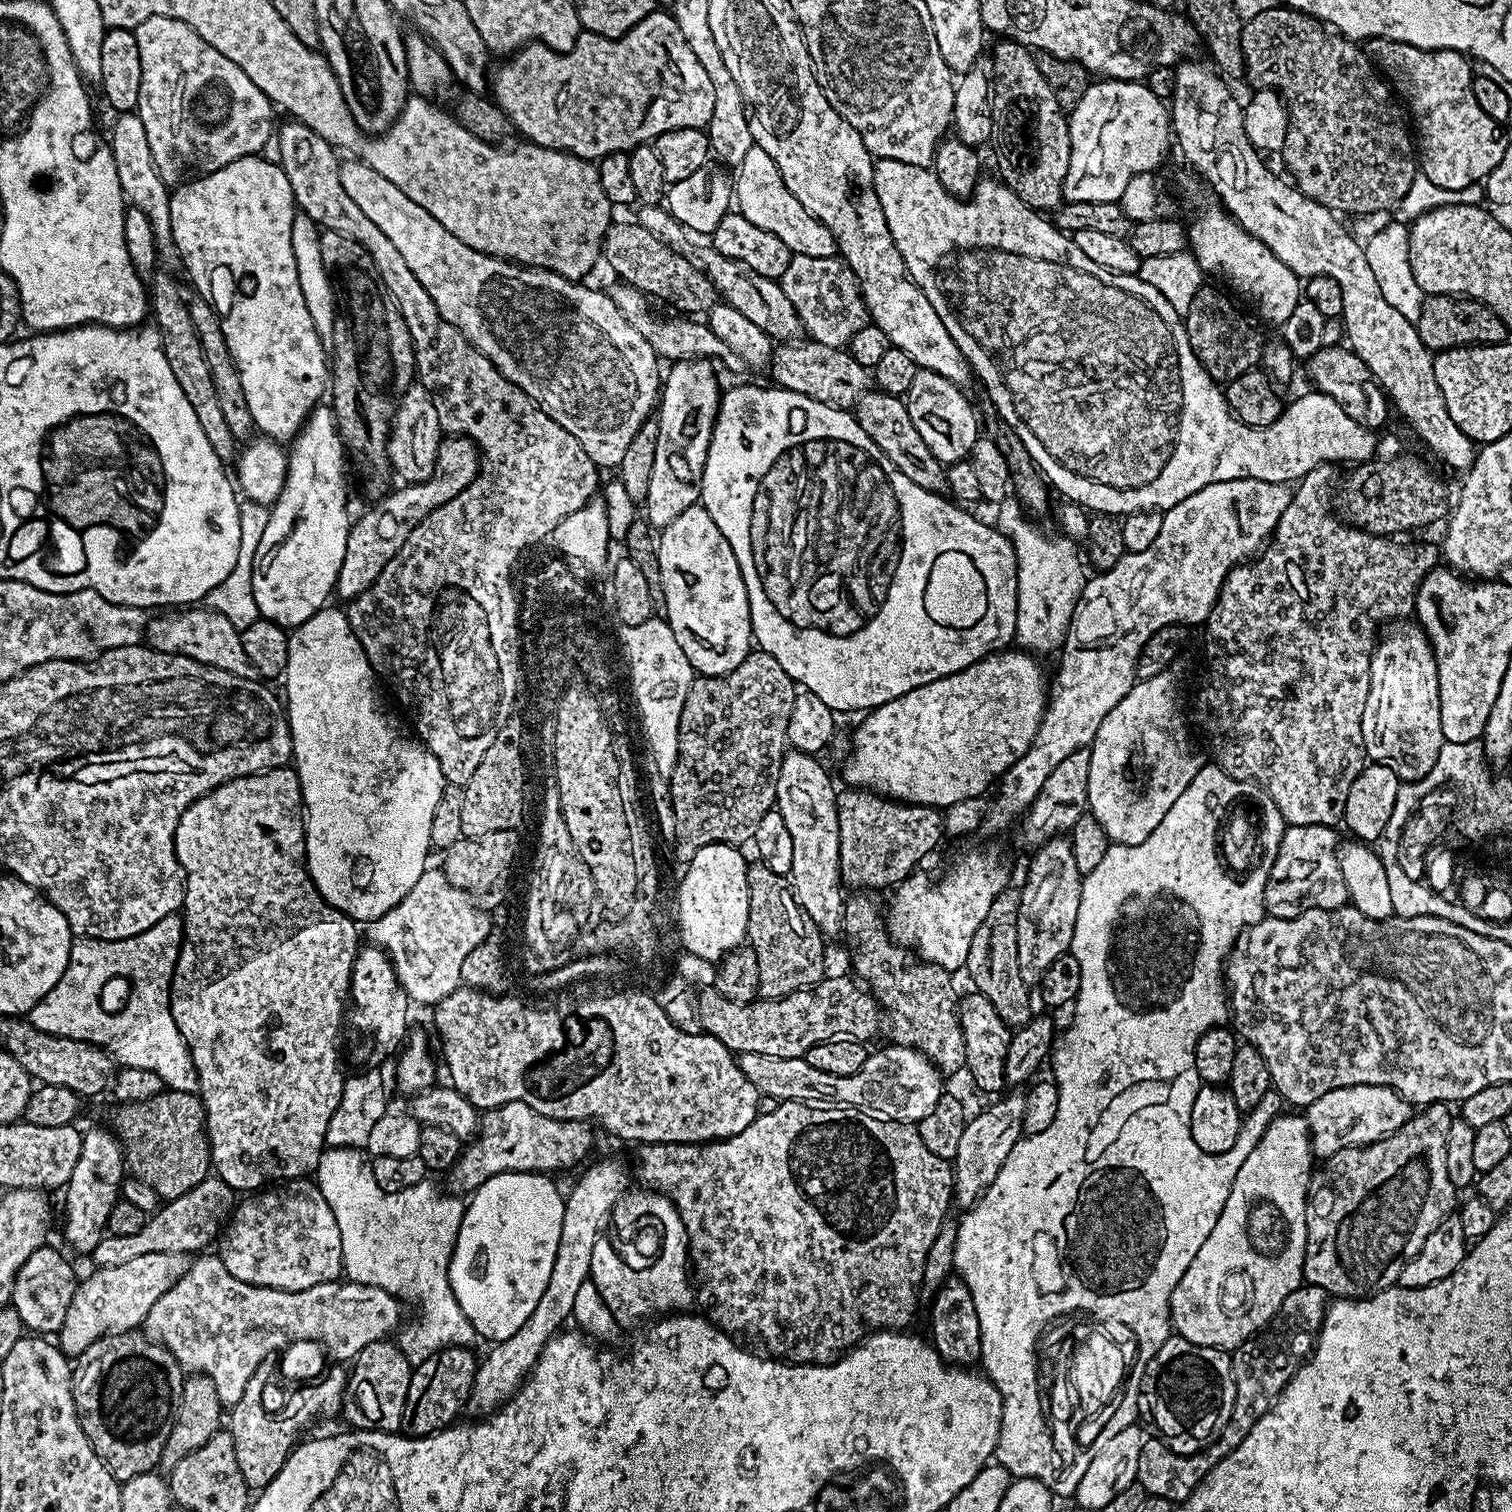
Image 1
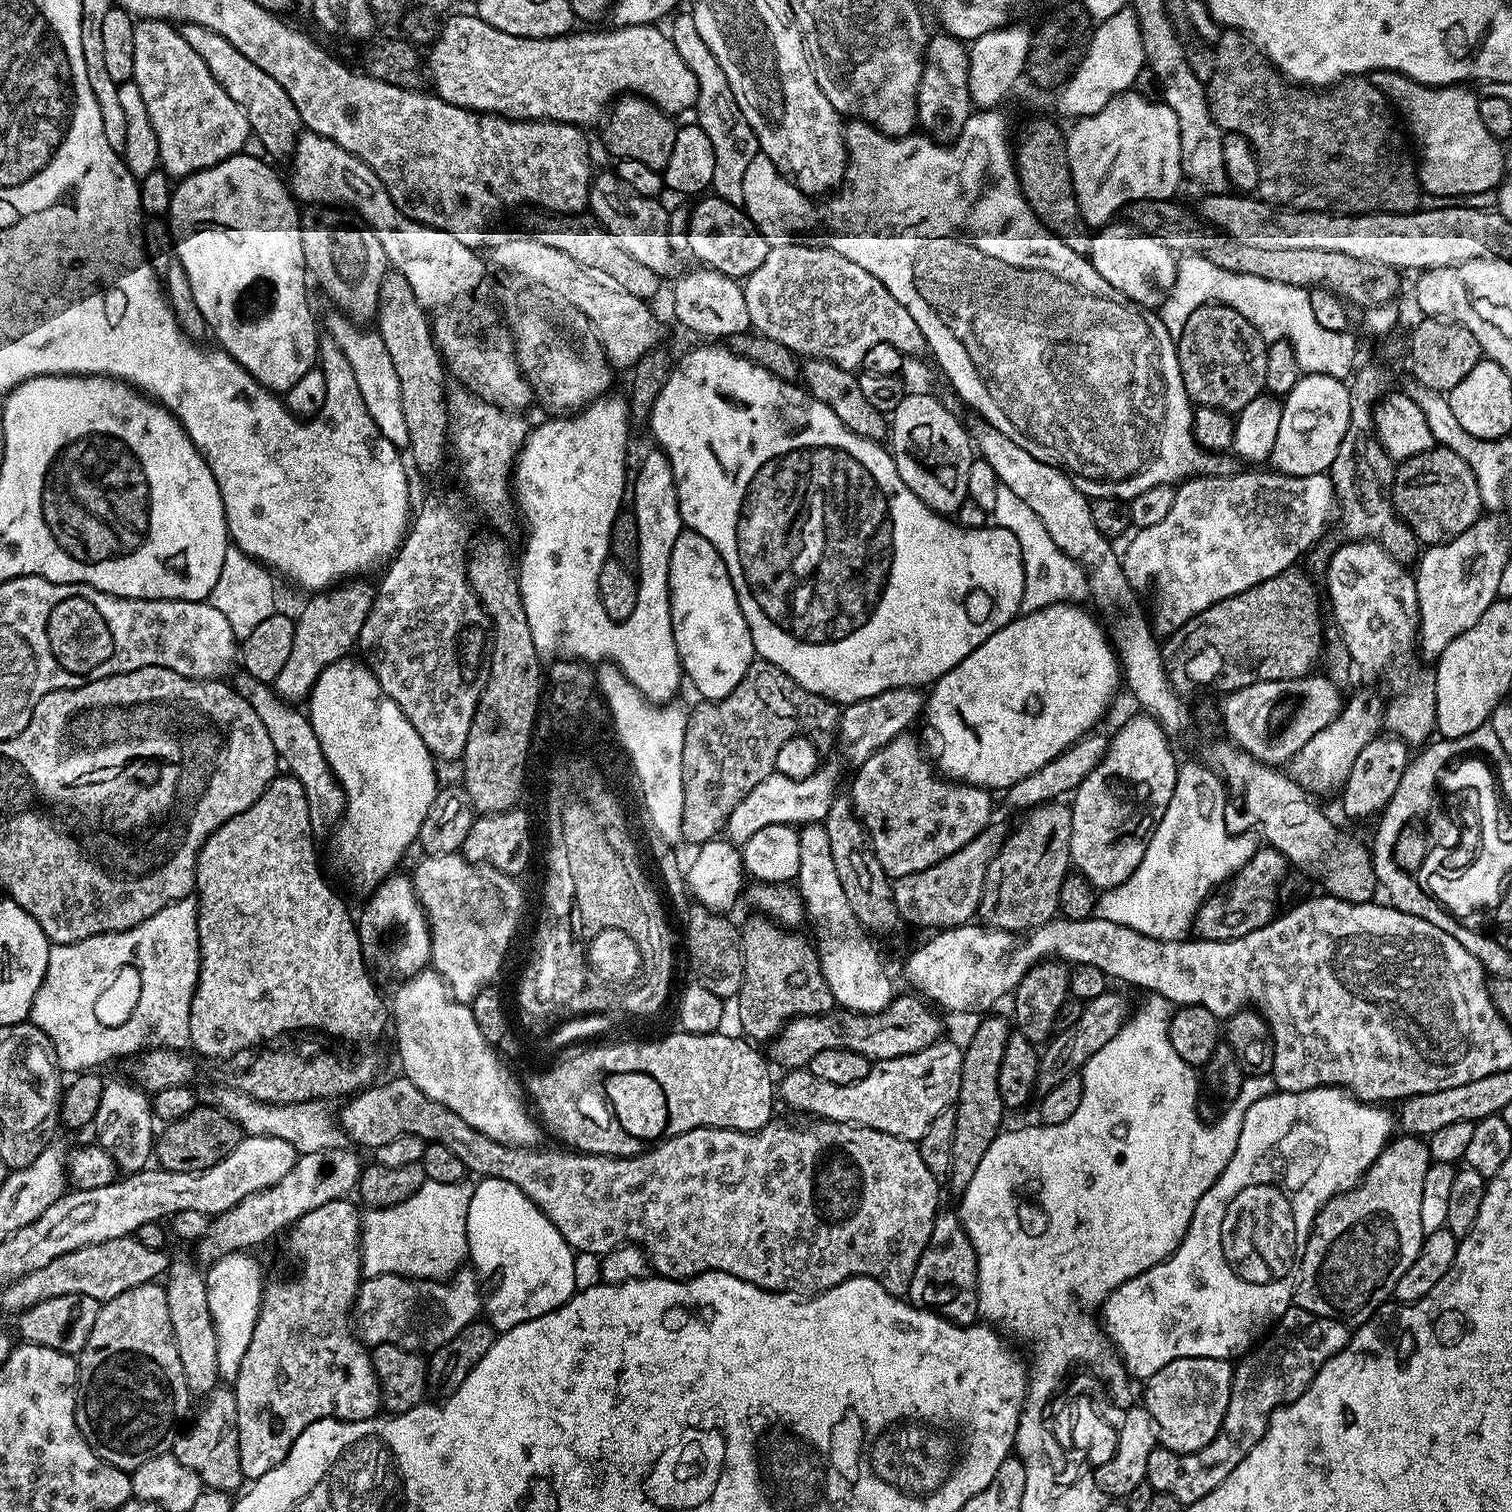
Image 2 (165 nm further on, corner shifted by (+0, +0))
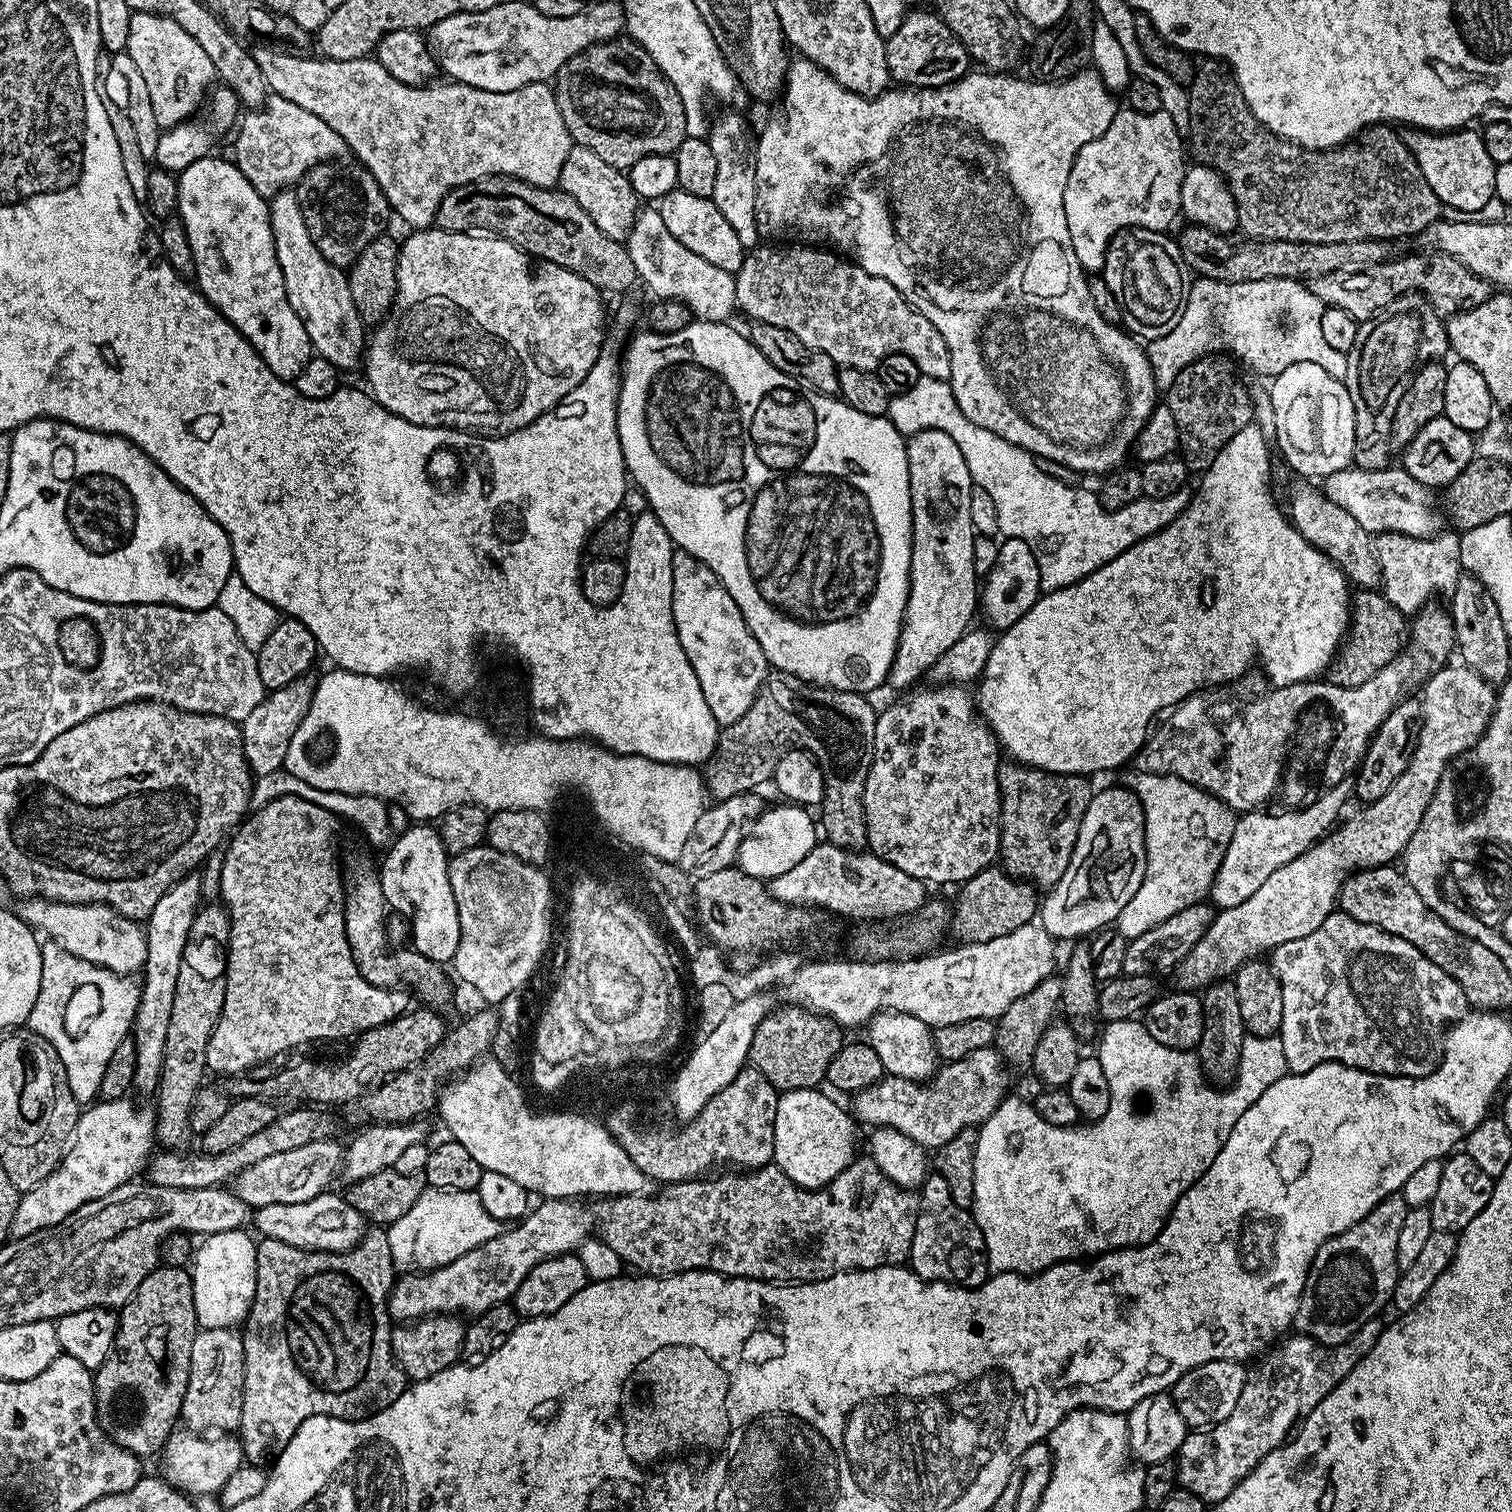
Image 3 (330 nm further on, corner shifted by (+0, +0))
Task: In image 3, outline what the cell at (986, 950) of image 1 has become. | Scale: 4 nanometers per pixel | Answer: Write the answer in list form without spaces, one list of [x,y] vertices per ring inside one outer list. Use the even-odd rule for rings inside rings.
[[[1002,762],[998,766],[1000,783],[998,860],[1004,871],[1018,880],[1027,880],[1029,884],[1040,890],[1051,890],[1056,887],[1062,874],[1066,874],[1066,866],[1070,866],[1070,858],[1078,842],[1082,818],[1086,818],[1086,810],[1094,795],[1094,788],[1088,785],[1088,780],[1087,775],[1074,776],[1071,772],[1047,772],[1041,768],[1030,768],[1015,762]]]

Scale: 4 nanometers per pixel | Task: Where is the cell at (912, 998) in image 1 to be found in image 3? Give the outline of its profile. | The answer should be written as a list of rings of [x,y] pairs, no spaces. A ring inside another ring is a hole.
[[[784,673],[780,674],[782,679],[793,684],[796,687],[796,693],[793,699],[787,699],[787,703],[795,707],[795,712],[799,718],[799,722],[805,727],[805,733],[814,742],[806,742],[806,751],[820,763],[820,769],[824,775],[824,800],[818,805],[818,824],[822,829],[822,836],[827,843],[846,848],[850,852],[859,852],[868,848],[868,831],[866,830],[866,814],[864,813],[864,791],[866,790],[866,778],[870,774],[870,766],[872,765],[872,755],[874,754],[874,726],[878,715],[877,709],[872,709],[872,704],[867,695],[858,692],[847,692],[846,690],[834,690],[833,688],[819,688],[816,684],[806,684],[799,680],[797,676],[790,676]]]

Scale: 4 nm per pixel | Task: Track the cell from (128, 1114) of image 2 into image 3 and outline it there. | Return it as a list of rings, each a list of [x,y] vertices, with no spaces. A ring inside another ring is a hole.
[[[188,873],[158,898],[145,923],[147,956],[144,959],[140,985],[140,1000],[132,1026],[135,1042],[135,1085],[148,1094],[153,1093],[160,1080],[160,1070],[165,1058],[167,1027],[173,1009],[174,989],[178,982],[182,951],[190,934],[191,923],[201,907],[201,880],[199,873]]]

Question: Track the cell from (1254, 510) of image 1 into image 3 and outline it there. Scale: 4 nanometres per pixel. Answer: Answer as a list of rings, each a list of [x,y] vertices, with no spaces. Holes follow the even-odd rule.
[[[1349,466],[1323,477],[1322,491],[1330,502],[1338,502],[1346,514],[1354,514],[1358,526],[1370,534],[1397,532],[1419,537],[1434,537],[1441,531],[1441,513],[1432,505],[1433,493],[1402,466],[1382,470],[1362,470]]]

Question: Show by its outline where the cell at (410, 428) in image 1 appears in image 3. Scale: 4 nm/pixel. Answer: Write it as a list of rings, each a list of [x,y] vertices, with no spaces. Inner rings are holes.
[[[285,190],[271,197],[268,213],[274,234],[274,250],[286,286],[286,298],[298,314],[302,326],[306,326],[313,353],[326,358],[326,362],[330,362],[337,370],[352,368],[359,360],[361,363],[366,352],[366,324],[360,311],[354,306],[354,298],[350,298],[350,286],[345,269],[336,268],[330,262],[326,262],[326,258],[322,258],[322,250],[314,246],[314,238],[310,238],[310,230],[306,230],[306,221],[302,219],[302,206],[298,206],[295,191]]]

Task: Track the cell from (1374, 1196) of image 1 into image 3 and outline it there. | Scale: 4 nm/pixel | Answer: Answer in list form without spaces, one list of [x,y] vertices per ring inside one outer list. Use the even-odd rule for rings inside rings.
[[[1403,1195],[1387,1196],[1366,1218],[1350,1230],[1330,1238],[1312,1259],[1306,1286],[1296,1307],[1294,1328],[1299,1335],[1309,1336],[1320,1344],[1342,1344],[1368,1320],[1381,1315],[1384,1304],[1392,1299],[1398,1269],[1398,1234],[1409,1207]]]

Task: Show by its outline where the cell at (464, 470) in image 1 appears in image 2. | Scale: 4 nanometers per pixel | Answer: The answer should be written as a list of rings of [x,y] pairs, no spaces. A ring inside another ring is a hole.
[[[363,580],[342,584],[315,593],[296,616],[294,649],[290,650],[289,661],[272,685],[284,700],[291,704],[303,703],[313,684],[321,676],[322,670],[333,662],[343,659],[348,649],[354,648],[360,637],[362,623],[366,620],[375,600],[375,587]],[[352,584],[352,585],[351,585]]]

